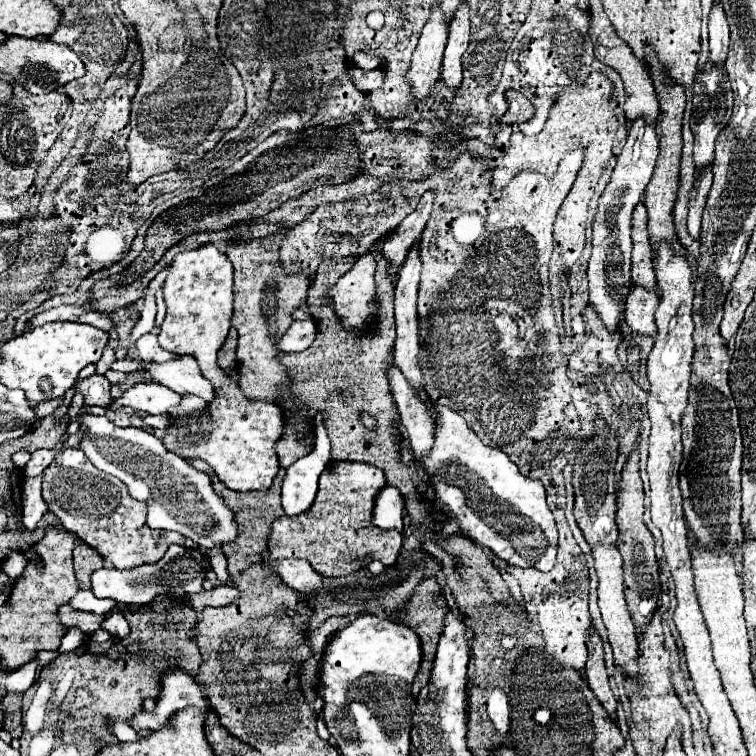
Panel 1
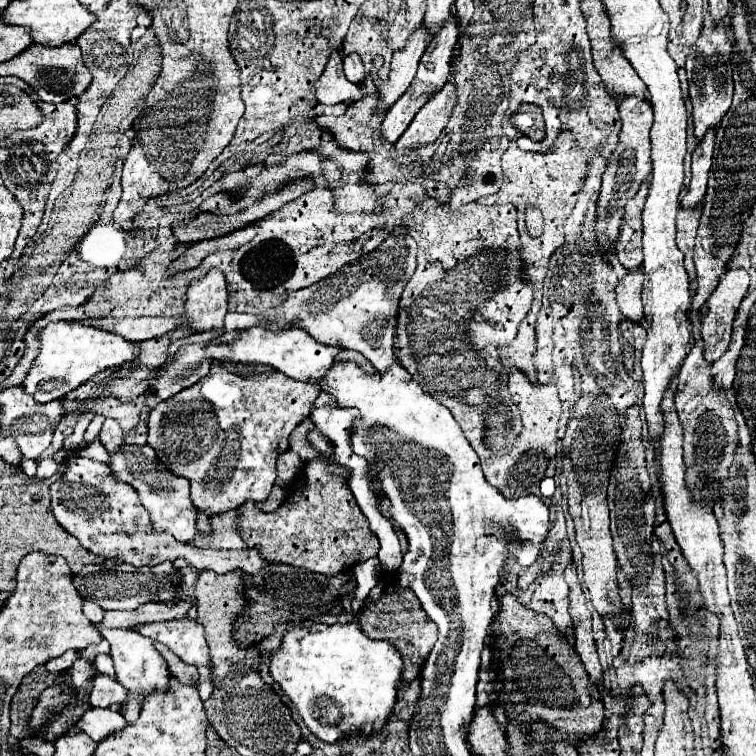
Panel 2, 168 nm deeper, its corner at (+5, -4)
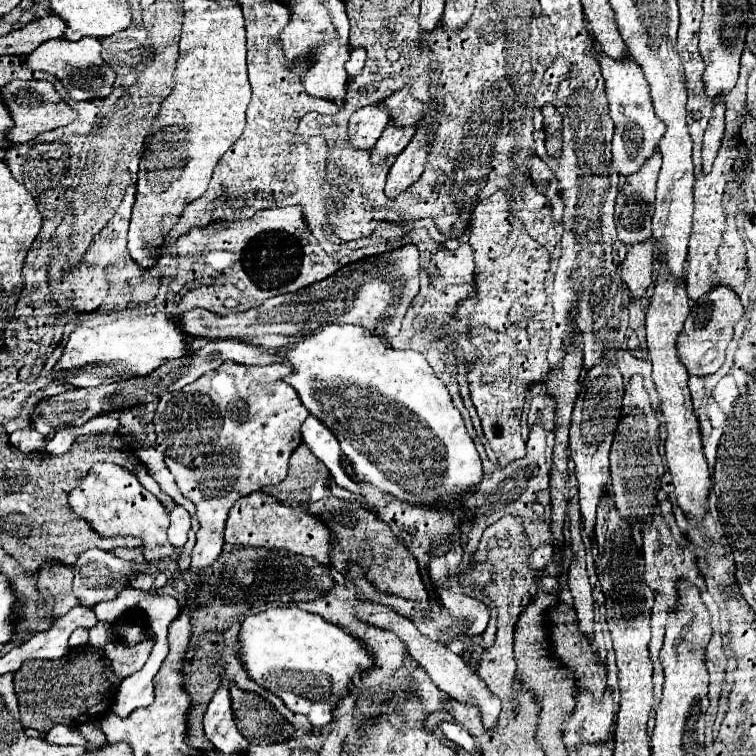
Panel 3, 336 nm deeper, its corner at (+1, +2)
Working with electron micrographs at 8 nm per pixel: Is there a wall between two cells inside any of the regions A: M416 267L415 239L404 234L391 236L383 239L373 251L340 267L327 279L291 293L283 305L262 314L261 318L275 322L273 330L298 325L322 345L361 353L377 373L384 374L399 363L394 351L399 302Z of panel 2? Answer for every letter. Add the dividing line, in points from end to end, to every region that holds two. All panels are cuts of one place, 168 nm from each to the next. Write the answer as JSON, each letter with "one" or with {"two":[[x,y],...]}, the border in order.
{"A":"one"}

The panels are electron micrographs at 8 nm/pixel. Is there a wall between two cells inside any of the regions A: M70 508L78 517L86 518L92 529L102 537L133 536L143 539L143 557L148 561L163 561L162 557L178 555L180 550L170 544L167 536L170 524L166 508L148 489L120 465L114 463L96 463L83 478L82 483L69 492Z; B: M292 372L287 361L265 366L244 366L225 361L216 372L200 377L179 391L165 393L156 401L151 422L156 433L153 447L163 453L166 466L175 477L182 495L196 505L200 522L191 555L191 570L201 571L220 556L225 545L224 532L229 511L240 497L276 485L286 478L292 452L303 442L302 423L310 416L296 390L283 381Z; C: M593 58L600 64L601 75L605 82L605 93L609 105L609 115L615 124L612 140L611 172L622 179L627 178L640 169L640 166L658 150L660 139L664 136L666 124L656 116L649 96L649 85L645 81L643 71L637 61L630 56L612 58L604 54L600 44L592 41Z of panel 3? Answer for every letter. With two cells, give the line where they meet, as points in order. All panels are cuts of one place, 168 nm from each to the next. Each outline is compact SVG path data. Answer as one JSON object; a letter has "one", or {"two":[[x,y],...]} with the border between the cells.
{"A":"one","B":"one","C":"one"}

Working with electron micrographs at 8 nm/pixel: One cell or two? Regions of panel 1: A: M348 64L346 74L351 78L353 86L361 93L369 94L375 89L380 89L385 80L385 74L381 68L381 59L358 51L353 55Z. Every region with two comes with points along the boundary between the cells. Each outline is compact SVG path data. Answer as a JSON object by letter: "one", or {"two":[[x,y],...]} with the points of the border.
{"A":{"two":[[349,63],[351,62],[365,70],[380,68]]}}

